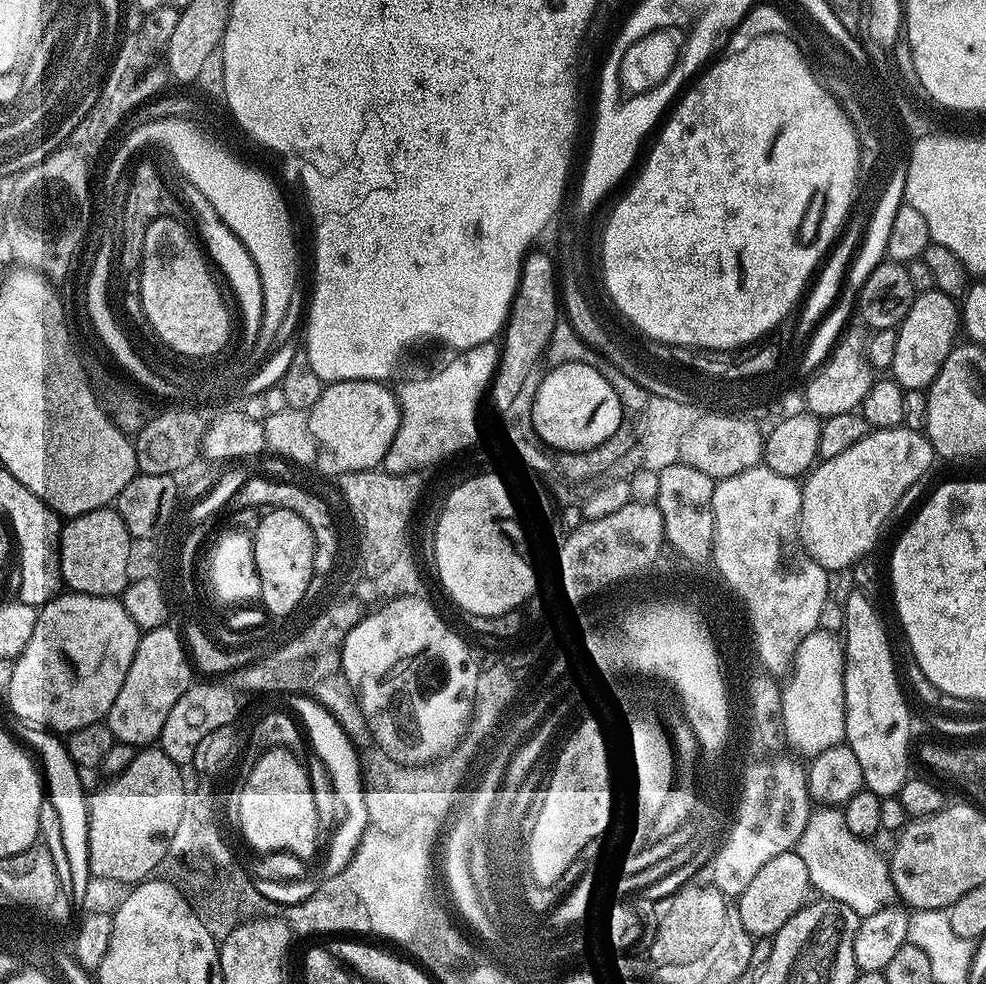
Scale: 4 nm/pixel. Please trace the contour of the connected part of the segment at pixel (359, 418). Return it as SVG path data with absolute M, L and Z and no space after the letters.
M338 380L323 385L321 397L307 410L310 434L316 443L317 469L337 478L352 471L379 469L383 465L386 450L390 450L390 442L394 442L400 425L400 401L397 393L393 389L391 392L388 386L379 380Z

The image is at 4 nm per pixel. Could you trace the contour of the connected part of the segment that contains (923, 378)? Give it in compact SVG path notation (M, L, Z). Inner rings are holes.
M921 292L917 295L914 306L906 314L906 318L896 328L896 345L894 346L894 362L890 369L891 379L898 381L900 387L927 389L934 382L938 370L942 370L942 362L951 354L958 343L956 328L961 327L962 316L958 304L945 292Z

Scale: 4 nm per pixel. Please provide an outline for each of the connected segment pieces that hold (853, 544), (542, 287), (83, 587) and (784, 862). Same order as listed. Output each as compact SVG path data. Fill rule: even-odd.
M877 428L869 431L866 438L854 442L850 450L842 450L842 454L834 454L834 458L820 460L807 473L802 484L803 522L812 535L818 537L816 553L823 555L822 566L829 570L840 570L864 552L865 548L877 547L876 539L884 528L884 523L892 516L892 511L900 504L900 499L923 478L928 467L934 461L932 444L923 431L914 428Z
M528 256L523 261L520 270L520 285L516 288L516 297L512 300L512 308L508 312L508 319L502 329L504 344L502 343L500 348L500 361L504 364L504 372L497 368L496 375L493 376L490 385L491 407L494 408L497 404L500 404L499 408L495 410L497 413L507 414L510 406L513 406L515 402L512 396L519 399L525 395L525 389L521 388L520 384L526 388L530 383L525 380L524 376L527 376L530 381L533 379L534 374L528 371L528 368L533 370L534 373L537 371L537 368L532 364L532 360L540 364L540 361L536 358L536 352L544 356L540 348L546 352L550 348L544 343L544 340L550 344L554 340L548 332L554 336L557 335L556 318L558 318L558 311L552 305L553 296L555 296L555 293L552 291L548 260L545 260L544 256L535 256L535 258Z
M115 507L99 508L71 517L61 527L58 541L61 581L81 596L119 597L130 583L127 560L132 555L132 539Z
M788 851L778 854L774 857L771 864L762 866L760 871L751 875L752 881L744 888L744 893L740 896L740 920L739 927L745 928L747 932L751 932L753 937L768 938L773 934L779 933L781 926L788 918L800 916L808 904L808 899L814 896L813 884L810 880L810 873L806 868L806 863L798 856L796 851Z

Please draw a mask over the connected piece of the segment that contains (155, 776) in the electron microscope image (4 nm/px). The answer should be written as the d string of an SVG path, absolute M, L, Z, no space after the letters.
M148 746L143 750L137 751L136 757L128 763L127 766L121 772L115 773L111 777L112 780L109 784L104 784L96 793L91 793L88 796L88 871L93 877L98 879L109 879L115 882L128 883L130 885L137 885L151 877L152 872L159 869L162 865L160 858L161 853L164 852L166 838L169 837L169 833L172 833L172 829L176 827L176 821L180 817L181 808L181 796L180 796L180 783L181 779L177 778L176 774L179 771L176 762L172 760L164 751L158 746Z

